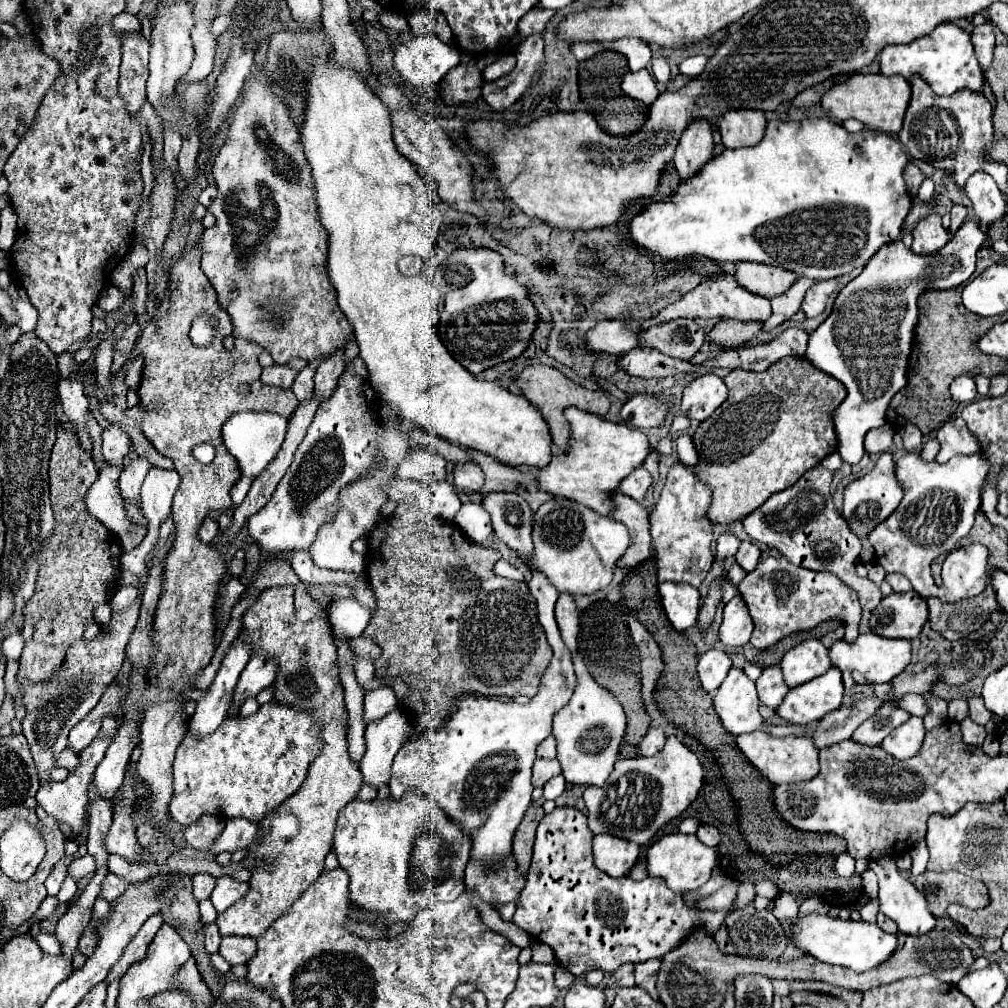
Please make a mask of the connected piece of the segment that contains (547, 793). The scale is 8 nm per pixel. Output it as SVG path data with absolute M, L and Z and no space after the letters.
M562 775L552 777L552 779L544 785L544 799L556 799L564 789L566 789L564 777L562 777Z

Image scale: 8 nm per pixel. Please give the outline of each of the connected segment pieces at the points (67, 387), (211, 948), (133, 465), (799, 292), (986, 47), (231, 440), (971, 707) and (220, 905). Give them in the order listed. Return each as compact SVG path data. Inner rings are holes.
M60 379L58 397L64 403L64 413L68 415L68 421L76 429L80 447L90 451L92 449L92 439L90 439L88 427L86 427L86 417L88 417L90 409L88 409L88 399L86 399L86 395L82 391L82 383Z
M216 923L208 925L208 927L206 927L206 951L208 951L210 955L212 955L212 953L218 953L220 941L222 941L222 937L220 937L220 933L218 933Z
M132 459L126 463L122 475L120 475L120 491L122 497L130 503L138 503L140 501L140 487L142 481L146 477L146 473L150 471L150 463L146 459Z
M800 277L786 293L782 293L780 297L774 297L770 301L772 303L772 317L768 319L768 323L764 323L764 331L772 331L774 327L788 321L800 309L800 303L802 303L806 291L812 287L812 283L816 283L816 281L812 281L808 277Z
M984 23L980 27L974 27L972 31L972 43L976 49L976 59L982 71L986 73L992 67L992 51L994 51L994 29L992 23Z
M236 413L232 415L222 429L222 439L226 449L236 457L242 475L252 475L258 477L266 465L276 457L276 453L280 451L284 437L288 431L288 419L280 417L276 413Z
M980 695L966 697L966 701L968 701L968 715L970 715L970 719L972 719L974 723L978 723L978 725L986 725L986 723L994 717L994 713L992 713L990 709L986 709L984 699L982 699Z
M224 875L224 877L220 877L216 881L216 887L214 887L212 895L210 895L210 901L216 907L216 911L222 913L230 905L234 905L240 897L244 897L246 891L248 891L246 883L238 883L238 881L234 881L234 879L230 879L230 877Z

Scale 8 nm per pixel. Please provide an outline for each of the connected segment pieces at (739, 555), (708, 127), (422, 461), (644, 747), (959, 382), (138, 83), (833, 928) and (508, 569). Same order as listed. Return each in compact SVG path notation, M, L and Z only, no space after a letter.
M742 541L740 549L736 551L736 561L742 565L742 569L752 571L758 565L760 559L760 549L752 541Z
M694 119L684 129L674 151L674 165L680 179L694 175L708 159L712 159L712 123L708 119Z
M412 451L396 467L396 477L404 481L444 481L446 479L446 459L432 451Z
M652 729L644 735L644 739L640 741L640 757L650 757L656 755L658 751L662 751L666 743L666 733L662 729Z
M958 377L950 385L952 399L958 403L970 403L976 399L976 385L972 377Z
M124 33L118 87L126 99L128 111L140 111L146 101L148 51L150 51L150 43L140 33L134 33L134 35Z
M798 915L796 925L792 925L790 921L782 921L782 927L786 931L786 937L788 937L788 931L794 933L796 945L806 953L814 955L824 963L848 967L856 973L864 973L882 965L898 949L896 935L884 933L878 925L870 925L864 921L852 921L852 919L842 921L842 919L832 919L830 915L804 915L804 917Z
M500 559L493 567L495 574L515 581L524 581L523 573L514 565L504 559Z

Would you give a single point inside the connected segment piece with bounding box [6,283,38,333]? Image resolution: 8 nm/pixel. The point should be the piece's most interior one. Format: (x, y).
(26, 316)

